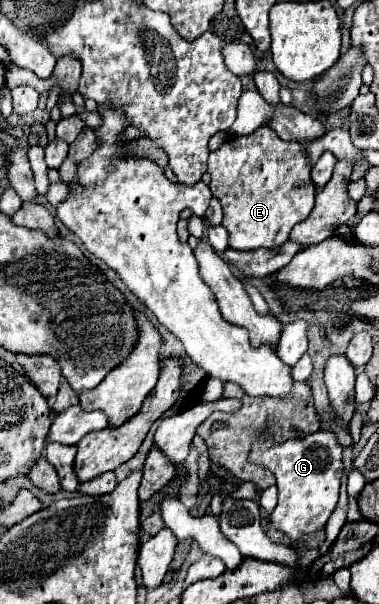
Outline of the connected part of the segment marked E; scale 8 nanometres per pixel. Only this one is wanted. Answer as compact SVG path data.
M268 126L258 128L254 134L238 136L226 140L208 158L208 174L212 176L210 190L220 200L224 210L222 226L228 230L228 244L234 250L258 250L258 248L278 248L288 240L290 230L302 222L314 206L314 184L310 180L310 170L306 170L306 154L298 142L280 140Z

